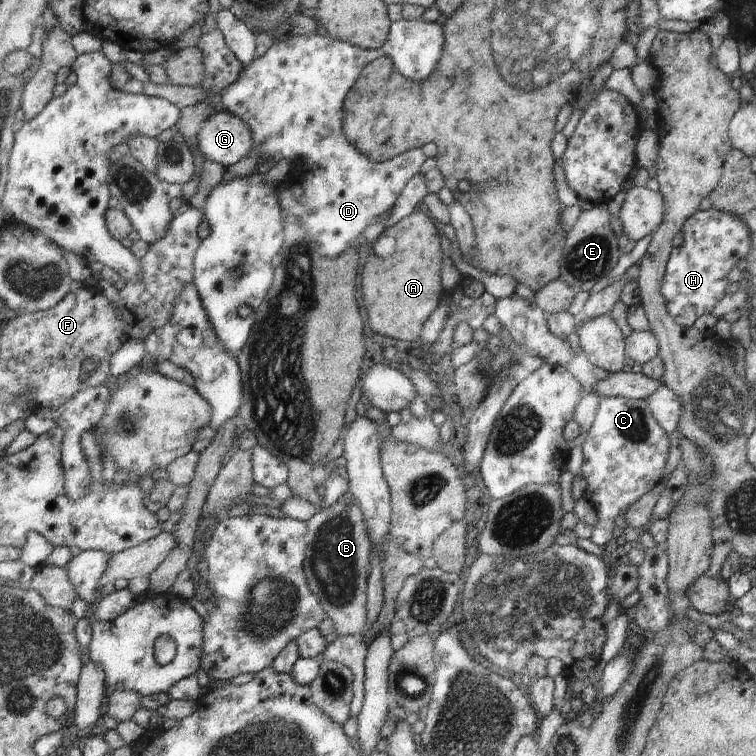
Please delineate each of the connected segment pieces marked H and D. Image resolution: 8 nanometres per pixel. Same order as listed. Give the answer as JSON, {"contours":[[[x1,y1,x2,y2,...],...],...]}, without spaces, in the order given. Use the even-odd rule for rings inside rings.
{"contours":[[[713,208,693,212,683,222,680,231,683,234,683,241,679,247,673,247,668,254,661,286,659,286,659,294,663,296,667,314,673,318,673,322,682,327,691,327,701,314,712,314,715,311,717,302,726,295,725,288,729,284,727,274,738,260,746,258,750,253,751,240,747,226,737,216]],[[404,18,403,20,392,22,389,40,378,49,366,49,362,46,355,46,354,44,345,42,344,40,337,40,329,34,324,36,318,34,313,34,313,36,293,35,289,40,285,40,285,42,281,42,281,40,273,42,263,56,253,60,251,64,244,65,241,76,221,94,222,105,225,110,239,116,239,118,247,124,248,130,253,132,253,150,249,152,249,156,261,158,264,162,274,163,281,162,281,160,287,160,287,158,290,159,291,170,289,180,291,179,291,176,296,173,296,178,300,180,301,184,303,184,303,188,305,188,301,193,301,203,298,209,301,224,303,224,303,228,307,230,307,234,311,234,311,238,313,238,314,242,321,246,321,254,323,254,323,256,327,256,327,258,337,258,337,256,341,256,349,246,359,245,361,234,369,228,370,224,373,224,373,220,379,218,381,214,385,214,385,212,389,212,389,210,397,207,403,189,407,186,407,183,411,178,421,172,421,166,423,166,425,160,427,160,427,156,425,156,425,152,421,150,421,147,406,151,405,153,399,154,395,156,395,158,387,161,374,161,372,158,365,156,365,154,360,150,357,150,357,147,353,146,353,144,349,142,349,139,345,136,345,132,343,132,343,122,345,118,344,102,348,97,349,91,353,88,353,85,356,84,357,80,359,80,363,69,379,57,391,58,394,65,401,71,401,74,404,74,404,77,409,80,421,82,427,80,427,78,431,77,431,74,435,71,435,66,439,64,441,56,443,56,443,52,445,52,445,33,443,32,443,28,444,25,439,26,439,24,434,22,423,22,423,20,409,21],[327,130,331,133,329,136,323,136,323,132,327,132]]]}

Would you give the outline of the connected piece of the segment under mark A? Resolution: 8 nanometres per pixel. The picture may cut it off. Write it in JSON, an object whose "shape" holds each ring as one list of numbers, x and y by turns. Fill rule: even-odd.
{"shape":[[423,212,411,213,395,226,385,228,381,234,394,238,395,251,385,260,373,252,366,258,362,272,362,299,368,311,368,324,379,335,412,343,421,338,423,324,441,302,442,236,439,236,435,222]]}

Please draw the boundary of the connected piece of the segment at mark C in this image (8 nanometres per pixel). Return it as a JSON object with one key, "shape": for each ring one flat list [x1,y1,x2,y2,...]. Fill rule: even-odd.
{"shape":[[601,397,593,422,586,432,585,441,580,445,582,464,579,474,586,482,583,497,595,509,597,522,592,525,590,539,593,544,604,547,612,538,615,517,624,514,639,497,643,496,661,480,663,467,669,448,668,434,655,422,644,400,626,399,623,397]]}

